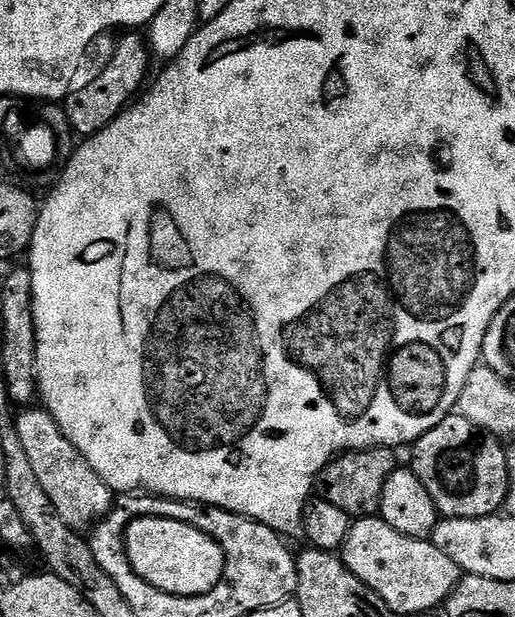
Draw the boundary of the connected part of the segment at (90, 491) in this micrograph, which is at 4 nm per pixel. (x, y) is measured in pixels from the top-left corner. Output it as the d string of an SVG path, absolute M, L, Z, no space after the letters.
M38 408L29 410L26 414L18 413L17 435L23 449L27 451L31 465L35 467L35 476L39 476L39 484L43 484L47 496L51 496L51 504L55 504L59 516L68 526L72 526L78 532L84 531L85 522L91 521L96 514L104 516L113 509L114 491L98 476L95 468L87 464L79 448L75 448L75 444L71 444L71 440L63 436L59 424L55 424L48 410Z

